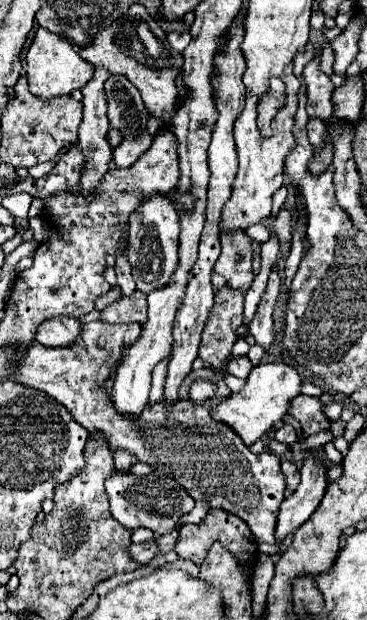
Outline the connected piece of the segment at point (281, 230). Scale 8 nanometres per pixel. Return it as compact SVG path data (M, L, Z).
M283 209L277 219L271 219L271 217L269 217L267 221L263 221L263 225L279 235L281 245L283 245L285 249L291 245L291 227L293 227L293 223L291 223L291 213L289 213L289 211Z

